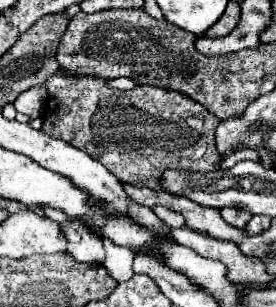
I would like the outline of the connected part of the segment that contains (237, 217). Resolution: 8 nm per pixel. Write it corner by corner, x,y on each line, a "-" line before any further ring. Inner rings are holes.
221,208
221,216
227,224
237,226
237,228
245,228
247,222
251,220
251,214
245,210
239,210
239,208

